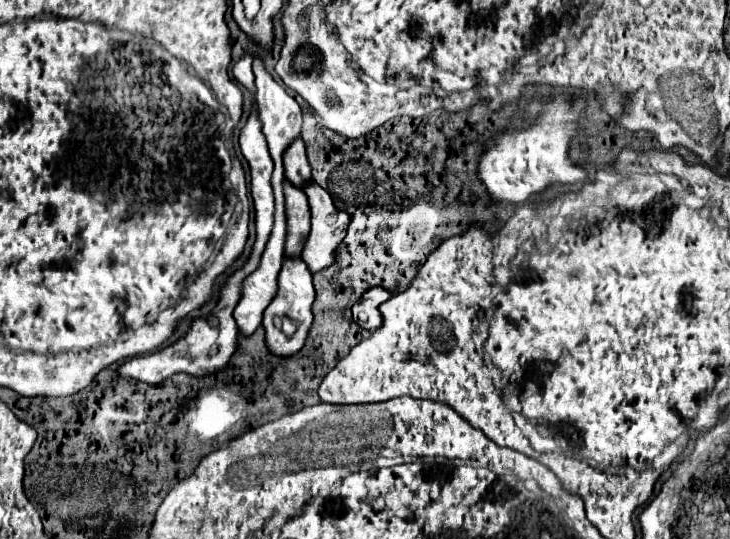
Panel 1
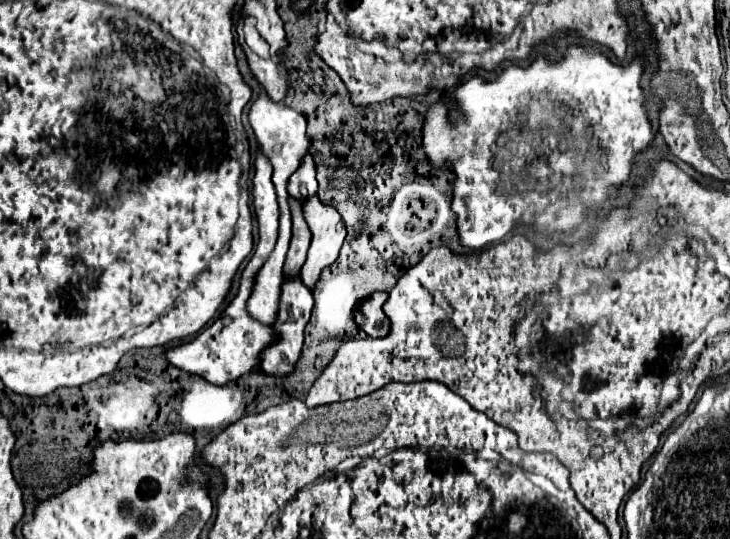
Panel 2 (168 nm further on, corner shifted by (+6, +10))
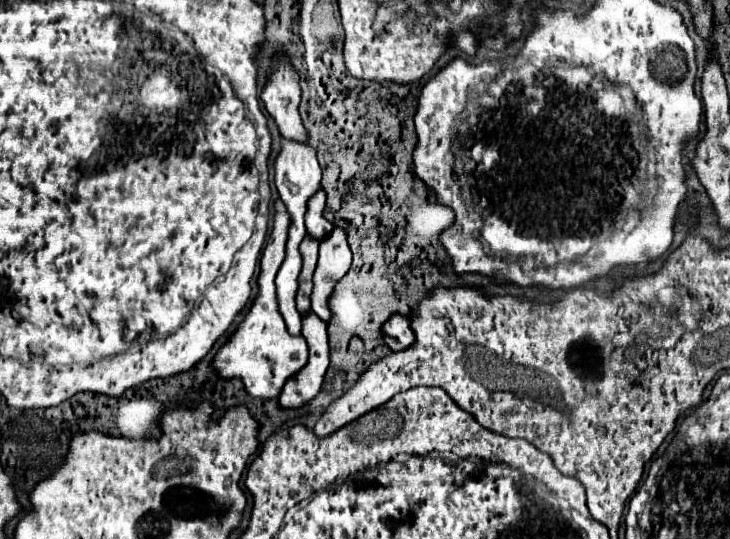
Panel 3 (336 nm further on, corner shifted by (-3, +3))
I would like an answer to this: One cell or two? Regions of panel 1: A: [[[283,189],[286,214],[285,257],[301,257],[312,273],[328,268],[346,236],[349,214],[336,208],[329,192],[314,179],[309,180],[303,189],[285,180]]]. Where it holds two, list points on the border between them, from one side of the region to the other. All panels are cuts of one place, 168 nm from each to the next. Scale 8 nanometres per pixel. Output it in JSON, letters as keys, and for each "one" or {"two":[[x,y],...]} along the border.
{"A":{"two":[[302,189],[307,199],[310,216],[309,230],[303,240],[300,256]]}}

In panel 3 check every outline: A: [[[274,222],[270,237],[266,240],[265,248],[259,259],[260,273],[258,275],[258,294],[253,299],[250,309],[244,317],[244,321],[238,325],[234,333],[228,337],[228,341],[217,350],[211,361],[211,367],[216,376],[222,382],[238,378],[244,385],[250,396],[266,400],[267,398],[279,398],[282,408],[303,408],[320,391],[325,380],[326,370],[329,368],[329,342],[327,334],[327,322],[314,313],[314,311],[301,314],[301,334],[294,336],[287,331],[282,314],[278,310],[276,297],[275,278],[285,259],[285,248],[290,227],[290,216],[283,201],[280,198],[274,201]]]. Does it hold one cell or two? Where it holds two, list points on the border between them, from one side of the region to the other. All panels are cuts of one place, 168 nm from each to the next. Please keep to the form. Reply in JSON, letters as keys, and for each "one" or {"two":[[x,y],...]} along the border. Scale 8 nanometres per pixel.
{"A":{"two":[[301,334],[308,351],[306,363],[281,386],[279,397]]}}

